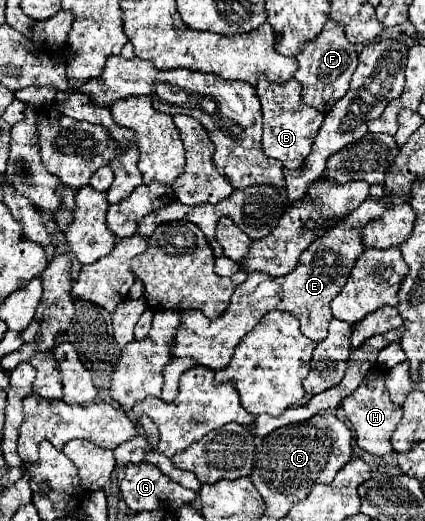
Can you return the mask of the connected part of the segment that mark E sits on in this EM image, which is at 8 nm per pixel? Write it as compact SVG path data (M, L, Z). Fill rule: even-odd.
M369 197L363 201L353 213L349 213L343 221L331 227L321 239L315 239L305 253L301 255L293 273L283 277L271 277L269 273L247 273L247 281L241 283L225 313L217 319L207 319L203 313L197 311L183 311L181 325L177 329L173 357L189 357L195 359L199 365L209 365L211 369L225 369L233 357L233 349L237 343L261 321L261 317L273 309L287 311L295 315L301 323L301 333L313 341L321 341L327 337L327 325L333 319L331 301L341 293L357 257L365 251L363 245L363 227L387 209L385 201L375 201Z

